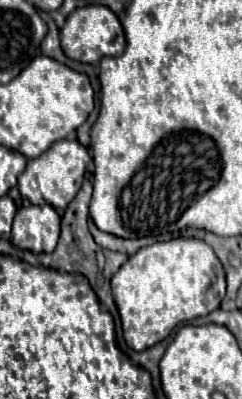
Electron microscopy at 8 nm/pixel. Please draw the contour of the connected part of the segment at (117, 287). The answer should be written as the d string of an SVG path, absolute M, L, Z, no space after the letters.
M171 239L139 249L111 279L111 291L121 315L123 337L135 351L163 341L179 323L209 315L226 295L226 274L201 239Z

